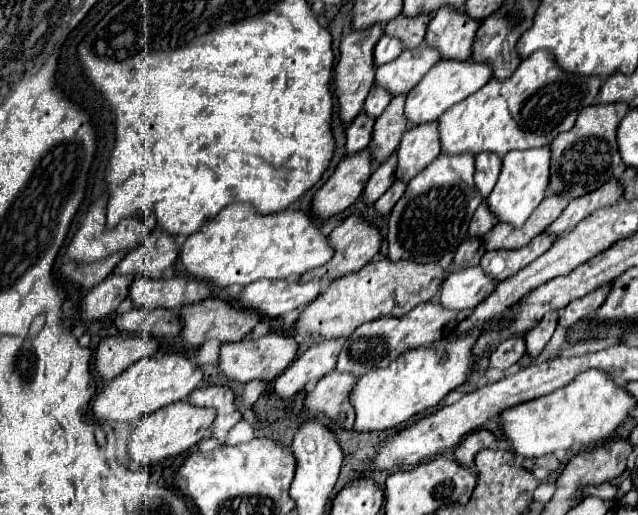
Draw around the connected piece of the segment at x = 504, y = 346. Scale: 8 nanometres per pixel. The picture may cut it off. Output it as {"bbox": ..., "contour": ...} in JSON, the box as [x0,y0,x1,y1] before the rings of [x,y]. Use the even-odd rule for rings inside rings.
{"bbox":[489,335,525,371],"contour":[[[515,335],[499,343],[491,355],[489,355],[489,367],[497,367],[501,371],[507,371],[513,363],[517,363],[525,355],[525,337]]]}

